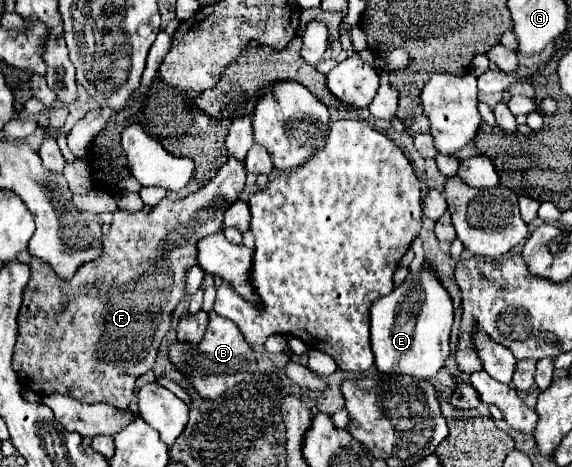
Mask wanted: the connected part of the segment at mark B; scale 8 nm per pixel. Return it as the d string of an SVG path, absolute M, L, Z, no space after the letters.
M210 312L208 330L200 344L176 342L172 344L168 354L170 360L178 366L178 370L188 376L188 380L194 384L194 388L200 392L202 398L222 396L228 388L238 384L246 374L252 374L256 370L254 350L248 346L238 326L232 324L228 318L218 316L216 312Z

